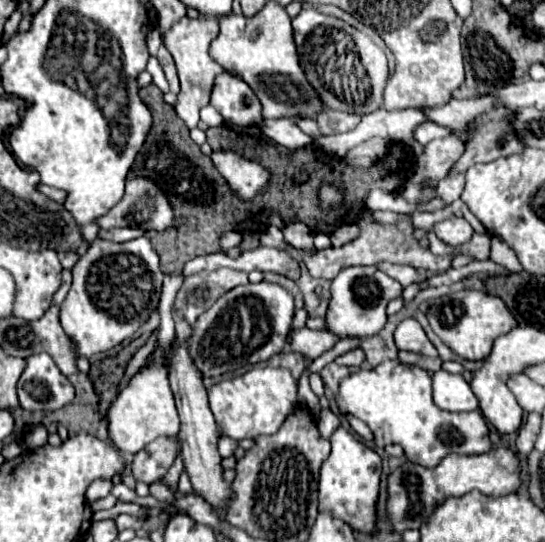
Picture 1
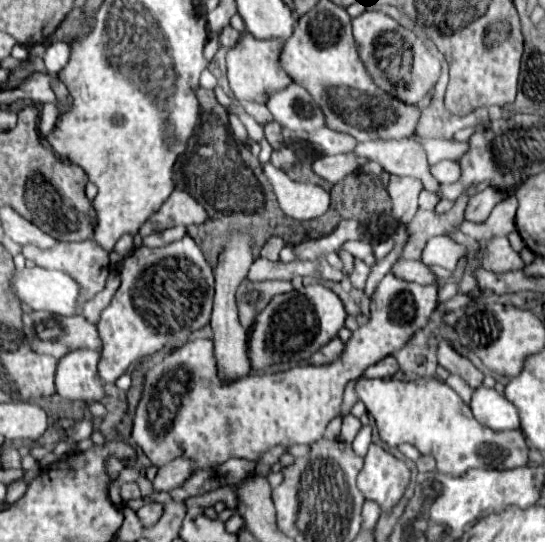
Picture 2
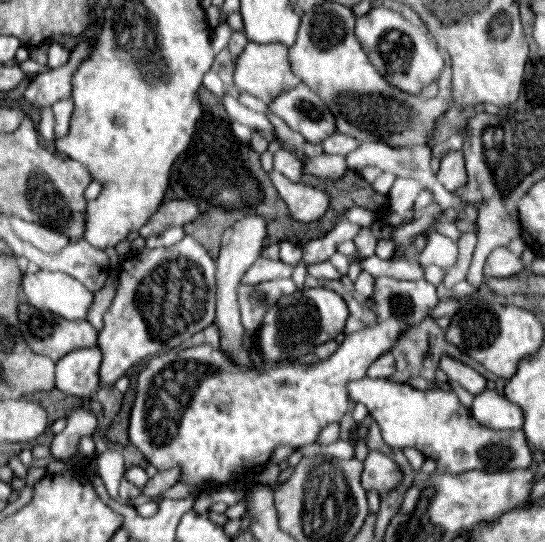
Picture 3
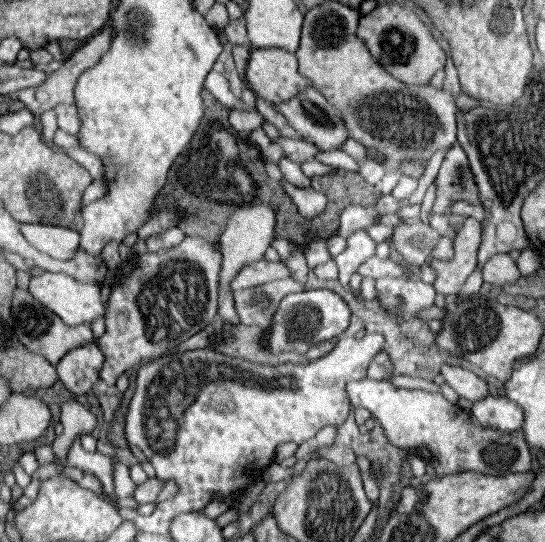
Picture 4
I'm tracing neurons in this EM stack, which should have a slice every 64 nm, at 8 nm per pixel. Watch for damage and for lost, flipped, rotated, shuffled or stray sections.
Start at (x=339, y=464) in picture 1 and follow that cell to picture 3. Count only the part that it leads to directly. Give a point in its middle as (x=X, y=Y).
(x=381, y=474)

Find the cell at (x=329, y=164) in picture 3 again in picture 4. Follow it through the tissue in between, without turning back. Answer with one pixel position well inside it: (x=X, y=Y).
(x=313, y=167)

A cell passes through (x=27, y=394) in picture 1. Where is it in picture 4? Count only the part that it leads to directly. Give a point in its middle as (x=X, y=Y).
(x=79, y=371)

